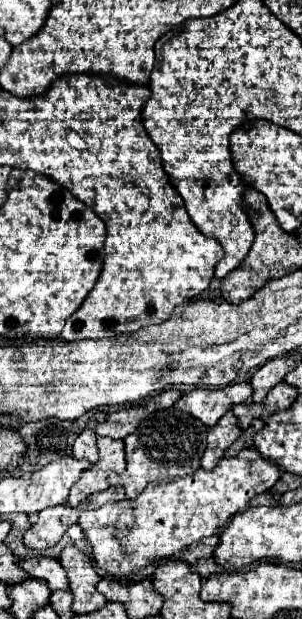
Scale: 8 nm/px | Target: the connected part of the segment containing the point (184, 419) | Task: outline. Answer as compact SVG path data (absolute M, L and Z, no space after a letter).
M164 409L146 417L140 427L124 439L128 465L122 475L112 473L108 477L110 485L122 485L126 497L134 499L152 481L170 481L194 473L200 467L200 457L206 449L206 429L208 427L202 425L202 421L176 409Z

